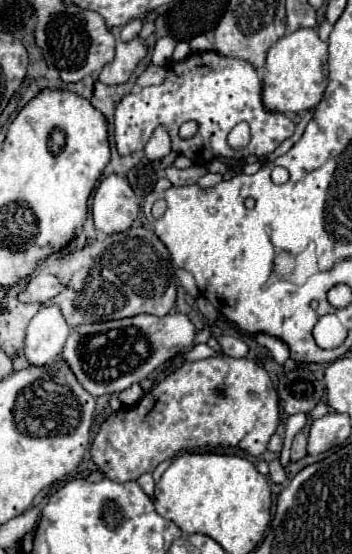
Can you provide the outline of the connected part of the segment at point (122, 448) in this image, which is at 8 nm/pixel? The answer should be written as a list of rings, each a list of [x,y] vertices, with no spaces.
[[[211,356],[207,360],[189,362],[171,372],[161,380],[147,396],[141,398],[137,408],[123,408],[113,412],[101,430],[97,432],[91,458],[99,470],[115,482],[137,480],[145,472],[153,472],[159,462],[179,454],[181,450],[193,452],[203,448],[237,448],[249,456],[261,456],[267,450],[269,438],[279,426],[277,418],[277,398],[273,398],[273,382],[269,380],[263,366],[251,358],[229,358],[229,356]]]

